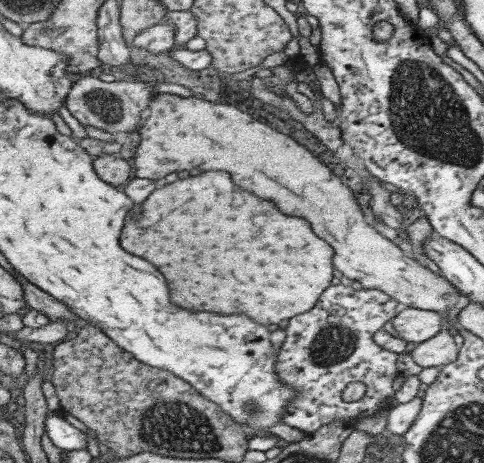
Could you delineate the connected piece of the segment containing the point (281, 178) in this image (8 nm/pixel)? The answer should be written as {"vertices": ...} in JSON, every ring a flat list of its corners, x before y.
{"vertices":[[171,93,155,94,145,111,144,121,141,123,140,143,134,156,136,167,135,178,159,178,169,176,173,172,195,170,201,168,209,170,225,170,233,176,235,184,243,190,249,190,265,200,271,200,279,206,283,214,299,216,335,248,335,268,345,278,356,280,363,288,374,288,394,298,397,302,419,310,429,310,443,313,449,308,449,296,459,296,458,292,441,275,421,267,418,263,401,253,397,243,385,238,371,225,363,222,361,210,355,202,353,192,337,176,331,174,311,152,305,150,306,142,294,140,287,134,277,132,275,128,255,120,251,114,239,110,237,106,229,104,215,104,195,97,182,97]]}

